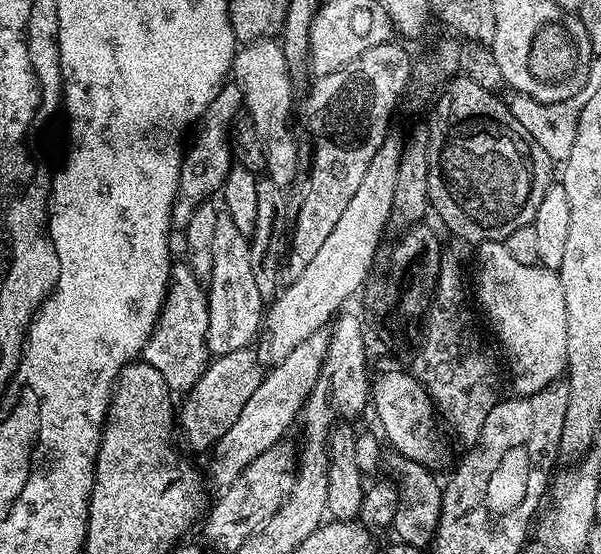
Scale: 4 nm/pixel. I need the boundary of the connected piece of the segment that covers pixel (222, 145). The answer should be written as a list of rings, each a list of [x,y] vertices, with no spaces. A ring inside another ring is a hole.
[[[227,82],[217,92],[216,98],[208,104],[208,109],[203,115],[198,134],[193,146],[186,151],[182,157],[180,170],[180,186],[178,197],[173,203],[172,210],[172,231],[176,235],[184,235],[187,222],[191,220],[197,207],[212,199],[212,195],[218,195],[226,182],[227,174],[233,167],[233,148],[231,138],[227,136],[229,121],[244,107],[243,94],[237,84]]]

